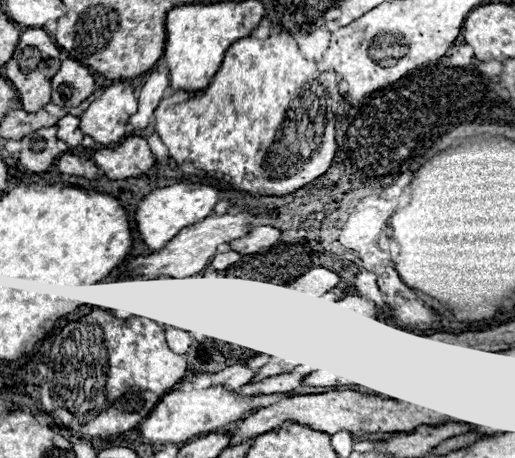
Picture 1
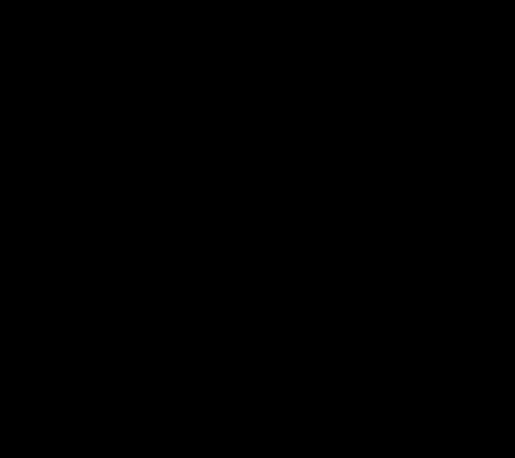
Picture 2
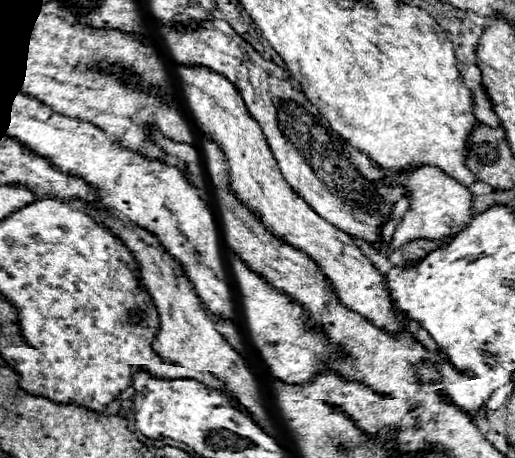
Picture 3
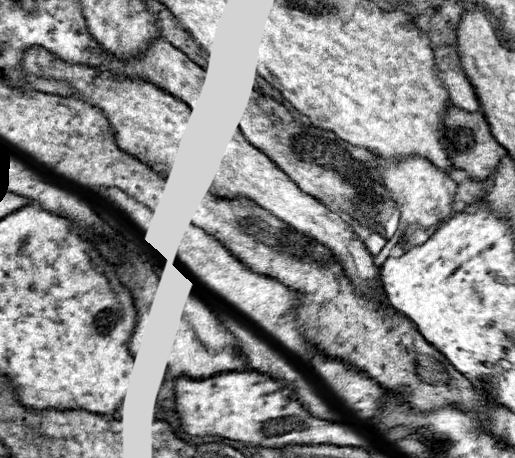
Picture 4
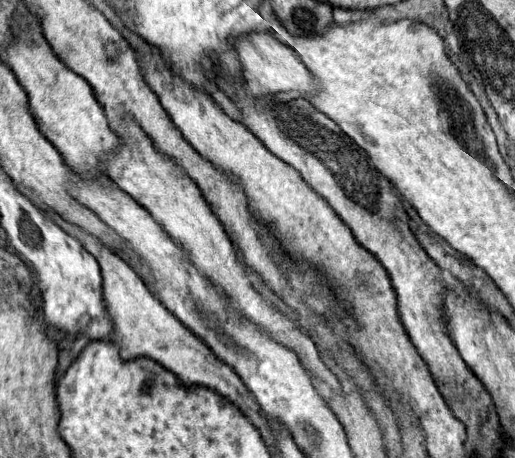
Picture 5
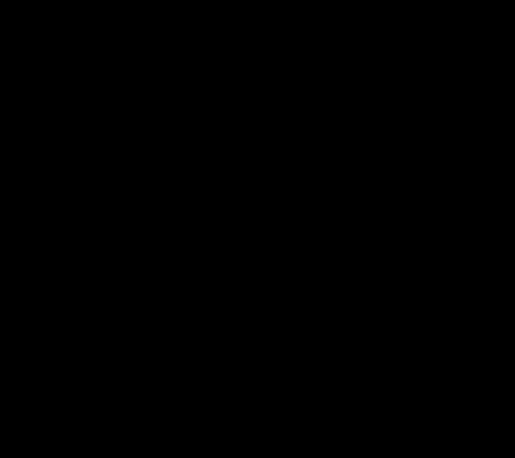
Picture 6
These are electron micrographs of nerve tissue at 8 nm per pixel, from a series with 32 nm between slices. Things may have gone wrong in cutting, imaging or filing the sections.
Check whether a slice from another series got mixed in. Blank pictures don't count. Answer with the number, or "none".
1

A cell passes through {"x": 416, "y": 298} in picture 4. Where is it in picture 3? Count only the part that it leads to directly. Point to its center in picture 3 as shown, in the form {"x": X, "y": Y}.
{"x": 474, "y": 293}

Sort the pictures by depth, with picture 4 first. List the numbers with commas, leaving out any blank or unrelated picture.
4, 3, 5

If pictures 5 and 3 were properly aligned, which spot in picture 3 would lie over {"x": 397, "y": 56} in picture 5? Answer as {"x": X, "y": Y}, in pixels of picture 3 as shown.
{"x": 417, "y": 53}

